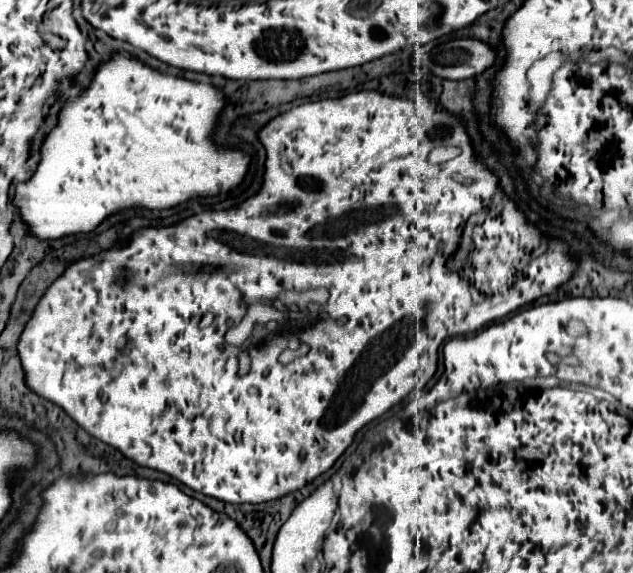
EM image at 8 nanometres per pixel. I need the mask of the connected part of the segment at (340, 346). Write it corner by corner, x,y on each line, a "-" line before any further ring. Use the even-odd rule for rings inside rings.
362,90
359,91
359,93
345,95
345,97
341,97
341,99
321,99
314,102
307,100
303,105
293,107
293,109
285,111
283,115
275,117
273,121
269,121
269,123
261,129
259,139
261,139
261,143
263,143
265,149
267,149
267,163
265,163
263,189
261,189
253,199
247,199
245,203
241,203
239,207
229,209
229,211
218,211
212,208
206,208
199,213
199,215
193,215
191,219
185,219
185,221
181,221
179,225
175,225
175,227
171,227
171,229
141,229
141,231
135,233
135,243
127,243
127,247
121,245
121,247
103,251
103,253
99,253
99,255
95,255
95,257
85,257
85,259
75,261
73,265
67,267
67,271
65,271
65,273
47,289
47,293
41,297
41,301
37,303
37,309
33,311
31,321
27,323
27,327
25,327
25,331
23,331
21,339
19,339
19,347
17,347
17,349
19,349
21,363
23,363
23,371
25,371
25,381
27,381
27,385
29,385
37,395
41,395
41,397
45,397
45,399
57,403
59,407
63,407
63,409
65,409
85,431
89,431
93,437
97,437
97,439
101,439
103,443
107,443
107,445
119,449
125,457
129,457
131,461
135,461
135,463
141,465
141,467
149,467
149,469
155,469
155,471
163,471
163,473
175,477
177,481
181,481
183,485
191,487
193,491
199,491
199,493
203,493
203,495
209,495
209,497
215,497
215,499
221,499
221,501
227,501
227,503
265,503
265,501
273,501
273,499
281,499
281,497
285,497
287,493
293,493
293,491
305,487
307,483
311,483
317,475
325,473
325,471
341,457
341,453
353,443
355,433
357,433
363,425
367,425
369,421
373,421
373,419
377,419
379,415
383,415
387,409
391,409
393,405
397,405
399,401
403,401
415,387
423,387
423,385
433,377
433,373
437,371
437,351
439,351
439,345
441,345
445,339
455,337
455,335
475,333
475,331
479,331
481,327
485,327
487,323
491,323
491,321
495,321
495,319
501,319
501,317
505,317
505,315
517,311
519,307
523,307
523,305
527,305
527,303
531,303
531,301
535,301
535,299
539,299
539,297
543,297
543,295
549,295
549,293
551,293
553,289
557,289
561,283
565,283
567,279
571,279
571,275
573,275
573,271
575,271
575,267
577,267
577,261
569,255
569,247
567,247
563,241
549,241
547,237
543,237
543,235
537,231
537,227
533,227
531,223
527,223
525,215
511,203
511,199
501,193
495,175
493,175
489,169
485,169
485,167
477,161
475,151
473,151
473,147
471,147
471,141
469,141
469,137
467,137
467,133
465,133
465,123
463,123
461,119
457,119
455,115
447,113
443,107
439,107
437,101
431,101
431,99
427,99
427,97
423,97
423,99
419,99
419,101
397,99
397,97
389,97
389,95
383,95
383,93
377,93
377,91
374,90
-
439,145
443,145
443,147
459,147
461,153
459,153
455,159
447,161
447,163
431,165
431,163
427,161
427,155
429,155
429,151
431,151
433,147
439,147
-
469,217
479,217
479,219
477,219
477,225
473,227
473,235
471,235
471,237
473,237
473,249
471,249
471,253
469,253
469,257
467,257
467,261
465,261
465,267
463,267
463,271
465,271
467,275
461,277
461,275
457,275
457,273
453,275
447,267
443,267
445,263
441,263
441,255
443,255
443,253
453,253
453,251
457,249
457,243
459,243
461,233
463,233
463,225
465,225
465,221
467,221
-
315,285
325,285
325,289
329,291
329,299
327,299
327,303
325,303
325,307
323,307
325,315
323,315
317,323
309,325
309,327
307,327
307,333
301,333
301,335
299,335
299,333
291,333
291,335
289,335
289,333
281,333
281,335
271,337
271,339
261,347
261,349
265,349
265,351
255,351
255,353
251,355
251,369
249,369
249,373
247,373
247,375
239,375
237,348
229,347
229,345
225,343
224,335
228,331
228,326
225,324
225,321
227,321
229,317
233,317
235,323
239,323
241,313
243,313
241,303
249,303
251,297
255,297
255,295
277,295
277,293
281,293
281,291
307,291
307,289
315,289
-
469,285
473,285
481,295
469,295
-
207,311
211,311
211,313
217,311
215,315
219,317
219,321
215,321
211,327
207,327
207,329
203,331
203,329
197,327
197,323
199,323
201,315
207,313
-
285,349
293,349
293,351
299,353
299,355
297,355
293,361
289,361
289,363
281,363
281,361
279,361
279,355
281,355

